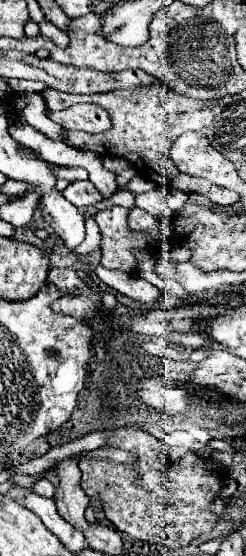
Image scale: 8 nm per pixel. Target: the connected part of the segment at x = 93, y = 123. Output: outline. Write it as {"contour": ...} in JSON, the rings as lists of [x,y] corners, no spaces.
{"contour":[[[82,103],[82,105],[72,105],[62,111],[46,111],[46,115],[62,125],[66,131],[72,129],[82,129],[90,133],[104,133],[106,129],[112,127],[112,121],[106,113],[106,109],[92,105],[92,103]]]}

